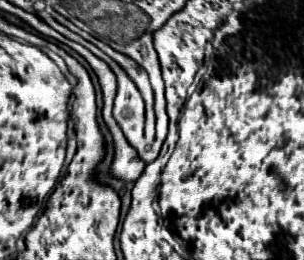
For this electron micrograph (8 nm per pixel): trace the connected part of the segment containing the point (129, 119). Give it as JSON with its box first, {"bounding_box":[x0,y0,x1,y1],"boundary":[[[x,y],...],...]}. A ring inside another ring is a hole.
{"bounding_box":[104,53,144,135],"boundary":[[[104,53],[104,61],[112,65],[112,71],[118,79],[118,95],[114,101],[114,119],[120,125],[124,135],[144,135],[144,101],[140,97],[140,91],[132,83],[132,79],[126,75],[126,71],[112,61]]]}

